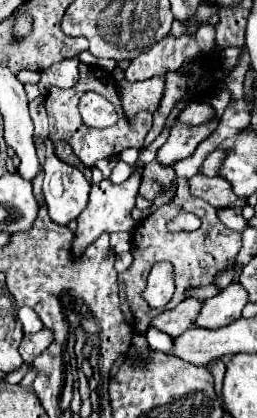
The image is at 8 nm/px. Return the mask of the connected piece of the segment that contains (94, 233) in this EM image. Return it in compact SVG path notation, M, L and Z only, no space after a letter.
M137 167L133 171L133 175L115 185L111 181L101 181L101 183L93 183L91 185L91 193L89 193L89 205L85 207L85 211L77 217L77 231L75 231L75 243L73 243L73 251L75 255L81 255L85 251L85 247L89 243L93 243L101 233L115 233L115 231L129 231L133 233L137 227L137 221L131 219L131 211L135 207L135 199L137 199L137 191L139 191L139 179L141 179L143 167Z

